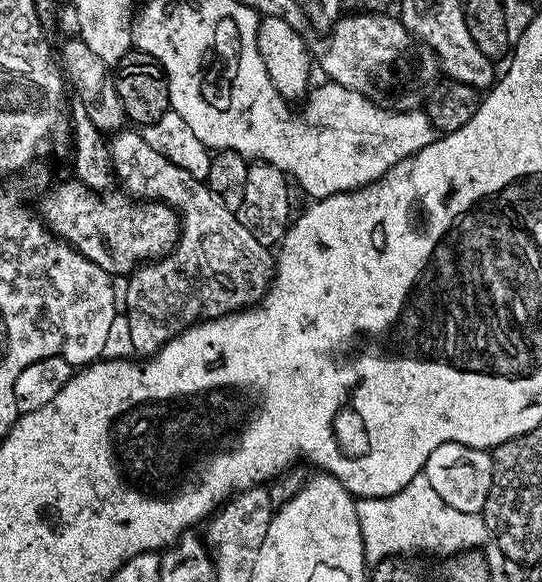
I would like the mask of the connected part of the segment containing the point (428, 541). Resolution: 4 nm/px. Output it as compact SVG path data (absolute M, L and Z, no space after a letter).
M424 473L414 476L402 492L394 492L394 496L385 498L356 498L356 511L358 512L358 528L362 532L362 548L364 549L364 561L375 564L383 558L395 558L397 556L415 555L415 550L425 550L428 554L440 554L439 556L451 556L462 550L474 550L483 547L484 541L489 541L488 526L480 514L470 512L458 512L458 508L450 508L438 492L426 480Z

